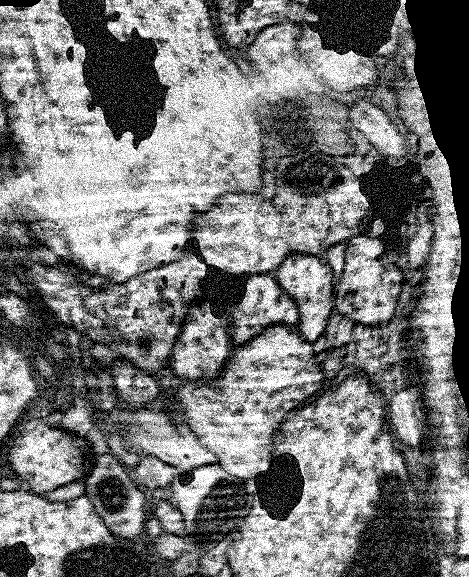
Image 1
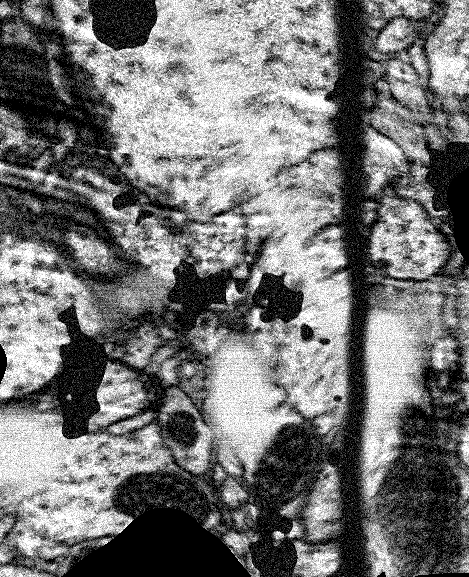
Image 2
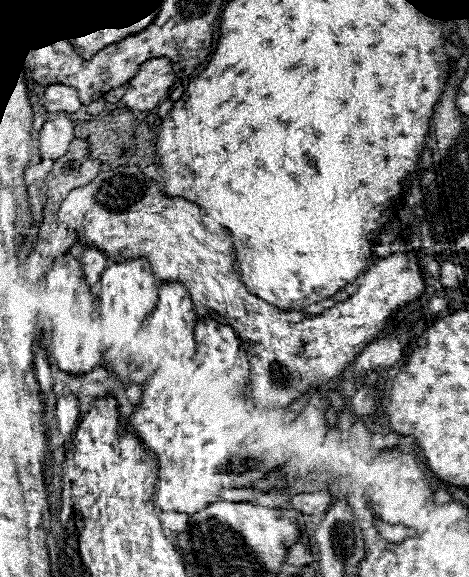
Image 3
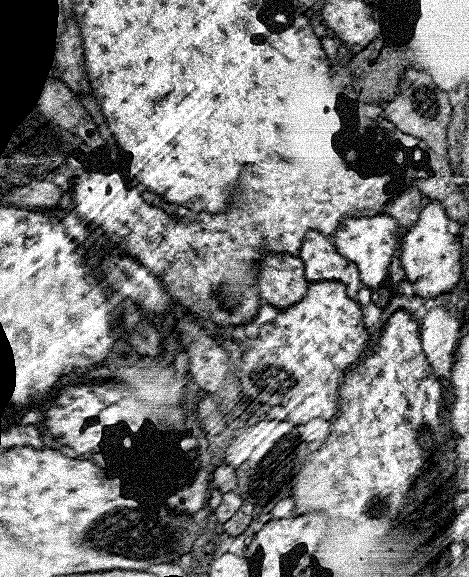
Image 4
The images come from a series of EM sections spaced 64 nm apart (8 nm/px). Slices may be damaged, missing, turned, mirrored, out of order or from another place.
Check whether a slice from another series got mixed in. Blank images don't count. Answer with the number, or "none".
none

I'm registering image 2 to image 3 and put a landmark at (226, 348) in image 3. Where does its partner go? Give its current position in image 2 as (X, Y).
(270, 252)

